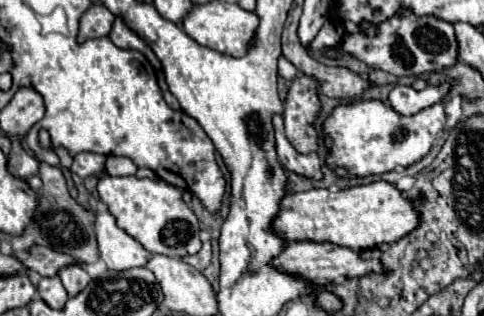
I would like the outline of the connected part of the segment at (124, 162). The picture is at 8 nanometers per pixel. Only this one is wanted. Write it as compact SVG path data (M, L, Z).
M107 157L99 175L135 175L137 165L127 157Z

